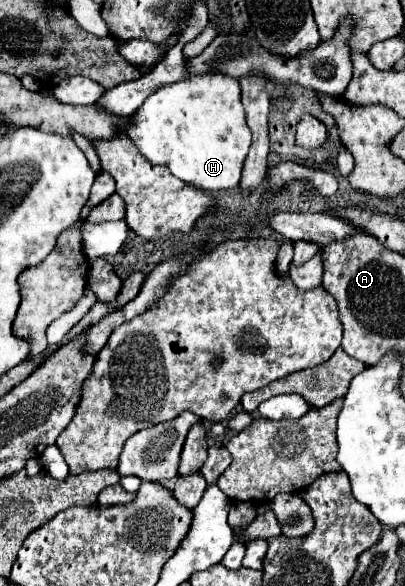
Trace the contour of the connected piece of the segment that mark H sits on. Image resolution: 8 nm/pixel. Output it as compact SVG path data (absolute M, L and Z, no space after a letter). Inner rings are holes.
M216 70L206 74L194 74L186 80L180 80L176 84L168 84L156 90L152 96L146 98L142 108L132 116L128 136L136 146L140 146L140 152L152 164L166 166L172 170L176 178L184 180L186 184L192 184L210 192L238 186L242 164L252 144L252 132L246 124L246 112L240 102L240 84L236 78Z

